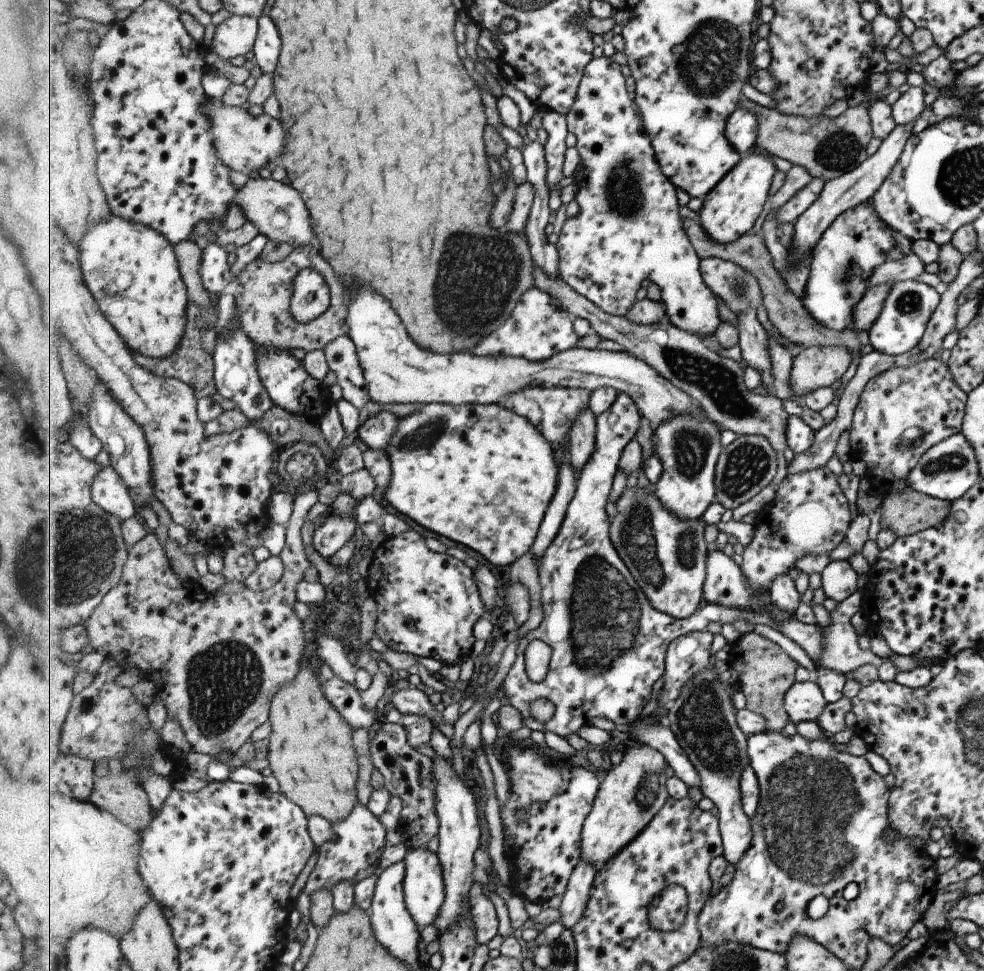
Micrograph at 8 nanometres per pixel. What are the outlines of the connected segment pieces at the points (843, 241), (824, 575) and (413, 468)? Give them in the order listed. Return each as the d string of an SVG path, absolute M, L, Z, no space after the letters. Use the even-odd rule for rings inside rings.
M860 204L840 216L824 231L822 238L814 246L808 278L808 296L803 302L808 306L808 314L837 331L852 329L856 304L860 303L868 290L868 280L872 270L886 262L888 252L896 247L893 228L884 222L872 204Z
M847 560L831 562L821 572L821 587L827 598L842 602L858 590L859 574Z
M425 404L419 412L414 412L414 414L402 419L402 424L400 424L388 452L390 452L389 457L392 461L394 476L392 477L392 486L388 488L388 494L385 494L384 497L394 506L394 509L406 514L408 518L412 518L428 530L478 551L496 566L510 566L532 551L539 538L544 519L547 518L550 504L559 491L561 465L552 442L548 440L547 436L544 436L539 428L536 428L535 424L532 424L531 420L528 420L528 417L514 412L504 404Z

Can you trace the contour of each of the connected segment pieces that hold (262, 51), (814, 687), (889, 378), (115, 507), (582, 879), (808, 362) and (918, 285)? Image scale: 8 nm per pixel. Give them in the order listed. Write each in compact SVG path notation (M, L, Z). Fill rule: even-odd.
M270 15L260 19L259 31L259 39L253 48L257 63L264 73L274 75L282 54L282 33Z
M817 681L797 682L787 694L787 709L796 724L817 722L826 705L827 699Z
M930 358L912 366L892 367L872 377L864 387L853 412L849 430L851 452L868 467L866 475L876 484L890 484L891 494L910 489L906 476L914 470L919 458L936 443L961 432L967 394L954 382L946 363Z
M112 466L101 470L95 480L93 493L96 504L102 506L106 512L115 514L120 520L127 521L138 514L128 482L124 482Z
M583 858L575 874L572 875L571 883L563 896L564 902L560 908L564 914L562 922L567 929L574 929L574 926L584 918L588 910L588 902L592 898L592 888L594 888L598 871L599 867L596 864L590 864L586 862L586 858Z
M844 346L810 347L796 358L792 369L792 388L806 397L812 390L830 387L851 373L852 352Z
M917 280L896 281L891 285L884 300L884 308L868 334L874 351L896 356L912 350L922 340L928 321L940 304L941 296L934 287Z

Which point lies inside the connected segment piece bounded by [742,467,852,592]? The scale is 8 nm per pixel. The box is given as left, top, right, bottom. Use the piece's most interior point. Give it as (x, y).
(809, 515)

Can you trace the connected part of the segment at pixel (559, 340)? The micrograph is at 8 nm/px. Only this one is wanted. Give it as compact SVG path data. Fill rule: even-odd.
M540 287L532 288L524 295L523 301L518 304L512 318L492 336L484 338L472 354L478 356L522 356L532 362L546 362L566 350L572 350L580 344L580 334L576 332L577 318L570 311L558 308L552 295Z

